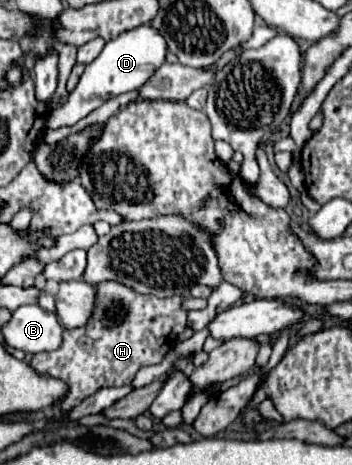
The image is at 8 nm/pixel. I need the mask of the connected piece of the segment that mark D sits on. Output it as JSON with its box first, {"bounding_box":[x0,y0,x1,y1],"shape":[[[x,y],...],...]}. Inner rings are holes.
{"bounding_box":[47,26,167,128],"shape":[[[139,26],[137,30],[119,34],[115,40],[105,44],[101,54],[91,64],[87,64],[79,84],[69,94],[67,102],[51,112],[47,120],[47,128],[73,126],[77,120],[87,116],[91,110],[101,106],[105,100],[119,96],[123,92],[129,92],[129,90],[137,90],[165,62],[165,54],[167,54],[165,40],[151,26]]]}

